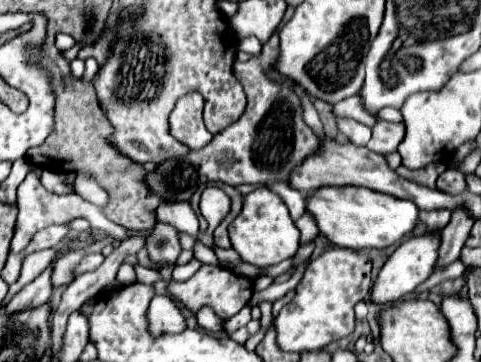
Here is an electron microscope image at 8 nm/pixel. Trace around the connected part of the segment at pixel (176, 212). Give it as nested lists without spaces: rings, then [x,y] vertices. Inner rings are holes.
[[[161,200],[161,204],[155,208],[155,222],[163,222],[163,224],[173,224],[179,232],[187,232],[195,238],[201,238],[207,246],[213,246],[211,238],[205,238],[199,234],[199,222],[197,216],[191,208],[191,204],[185,202],[177,202],[177,204],[165,204]]]

